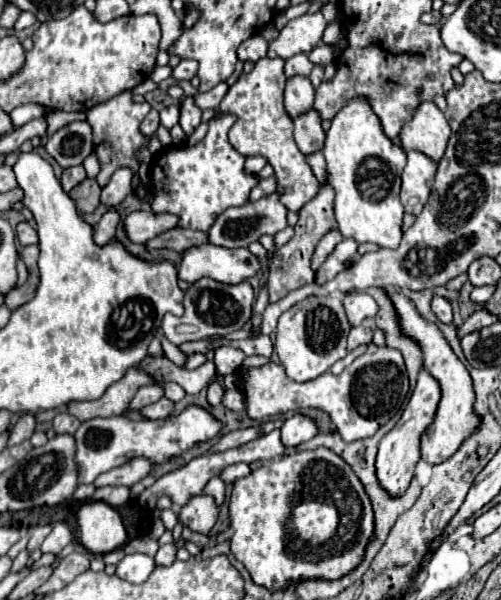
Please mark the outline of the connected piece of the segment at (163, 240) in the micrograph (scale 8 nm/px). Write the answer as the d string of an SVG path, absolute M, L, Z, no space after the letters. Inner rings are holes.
M170 229L170 231L164 231L160 235L156 235L154 239L150 239L146 243L146 249L172 249L172 251L182 251L186 249L186 245L204 245L208 243L206 241L206 233L202 231L192 231L192 229Z

